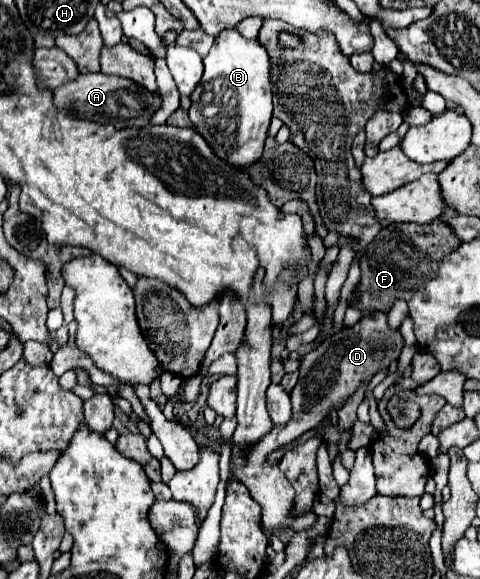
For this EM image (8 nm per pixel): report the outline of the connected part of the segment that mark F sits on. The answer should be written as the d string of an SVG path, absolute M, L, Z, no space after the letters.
M435 220L433 224L427 224L427 226L421 226L421 224L389 224L389 226L385 226L377 234L377 238L365 248L365 252L361 256L361 280L359 280L361 294L353 302L353 306L359 310L375 308L375 310L387 312L395 300L409 302L409 298L413 298L413 292L417 288L421 288L423 282L437 276L437 268L447 258L447 254L453 252L457 246L461 246L461 240L457 238L457 234L453 234L453 230L449 230L449 224L443 220Z

